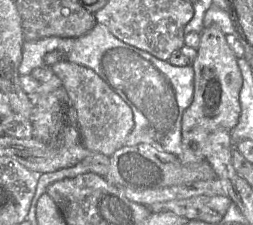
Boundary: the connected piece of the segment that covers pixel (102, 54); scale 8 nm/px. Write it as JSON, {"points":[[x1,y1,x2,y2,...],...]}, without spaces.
{"points":[[97,23,95,27,89,31,87,34,76,37,76,38,63,38,63,37,57,37,57,36,51,36,39,40,34,41,24,41,22,45,22,60,19,66,19,75,31,75,31,72,35,68,44,67,45,61,44,58,46,54,51,53,53,51,58,51,63,54,66,61,75,63,87,68,92,69,97,75,99,75,116,93,118,93,122,99,130,106,132,112,133,112,133,120,134,120,134,126,127,136,124,146,136,146,138,144,149,144,153,147,155,147,158,150,162,150,164,152,173,154,173,155,179,155,181,151,181,140,182,140,182,115,184,111,190,106,193,100,193,94,194,94,194,68,192,65,188,64,186,66,180,67,180,66,174,66,170,64,168,61,160,60,151,54,140,50,134,46,128,45,124,43,123,41,119,40,117,37,115,37,109,28,103,24]]}

